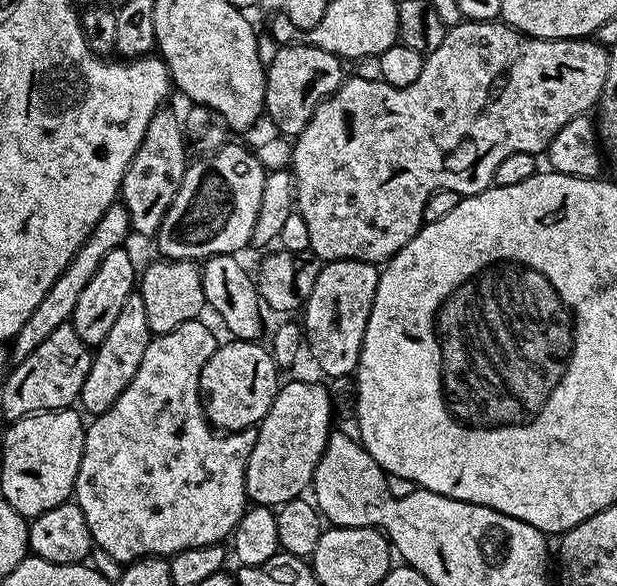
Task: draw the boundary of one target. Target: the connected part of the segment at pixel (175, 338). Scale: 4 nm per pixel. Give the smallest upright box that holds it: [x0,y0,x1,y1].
[72,320,257,567]

